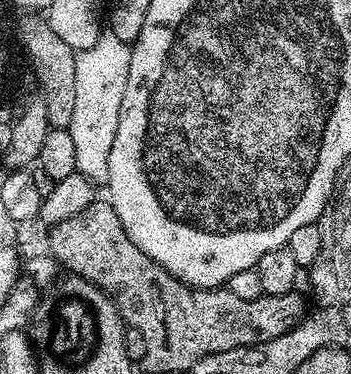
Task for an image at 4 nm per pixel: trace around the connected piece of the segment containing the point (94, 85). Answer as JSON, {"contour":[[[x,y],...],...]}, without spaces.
{"contour":[[[103,32],[91,48],[76,51],[75,112],[71,115],[71,140],[75,144],[77,173],[94,184],[109,181],[111,144],[115,144],[115,128],[119,126],[119,108],[127,88],[127,72],[131,68],[130,43],[119,36]]]}

